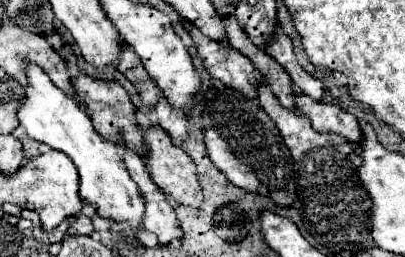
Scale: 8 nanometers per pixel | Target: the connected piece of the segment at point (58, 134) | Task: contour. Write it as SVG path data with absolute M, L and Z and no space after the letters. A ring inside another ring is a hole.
M27 61L27 63L25 63L25 75L27 75L27 83L25 83L25 87L23 87L23 89L25 89L25 97L23 97L23 101L21 101L19 109L17 109L19 125L25 129L25 133L27 133L31 139L43 141L45 145L49 145L49 147L53 147L53 149L57 149L57 151L67 153L69 159L75 163L75 167L77 167L77 171L79 171L79 177L81 177L81 187L79 187L81 199L87 201L87 203L93 203L93 205L97 207L97 213L99 213L101 217L111 217L111 219L115 219L115 221L127 221L131 233L121 231L121 235L123 235L127 241L137 241L135 235L141 231L141 217L143 217L143 209L145 209L145 207L143 207L143 201L141 201L141 195L139 195L137 185L131 181L131 177L129 177L129 173L127 173L127 169L125 169L125 165L123 165L123 161L121 161L121 145L115 145L115 143L103 139L103 137L95 131L95 127L93 127L93 123L91 123L87 111L85 111L83 107L79 107L79 103L75 101L75 97L71 97L71 95L63 93L59 87L55 87L53 81L49 79L49 75L47 75L39 65Z

